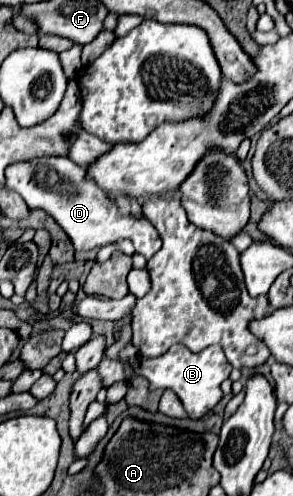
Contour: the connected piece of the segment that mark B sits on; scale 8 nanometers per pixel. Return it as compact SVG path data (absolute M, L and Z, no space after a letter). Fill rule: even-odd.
M127 344L125 350L121 352L119 360L109 360L105 356L101 360L101 364L97 366L105 388L109 388L109 384L113 384L117 380L125 380L125 370L123 370L125 362L129 362L137 374L141 374L149 380L151 390L171 388L179 396L179 400L183 402L183 406L191 418L201 418L207 410L211 410L223 398L223 392L219 386L225 378L229 378L231 370L233 370L233 366L227 362L227 358L225 358L223 350L219 350L219 346L209 346L201 352L191 352L187 346L179 344L179 346L171 346L171 350L167 350L159 358L143 358L133 348L133 344Z

